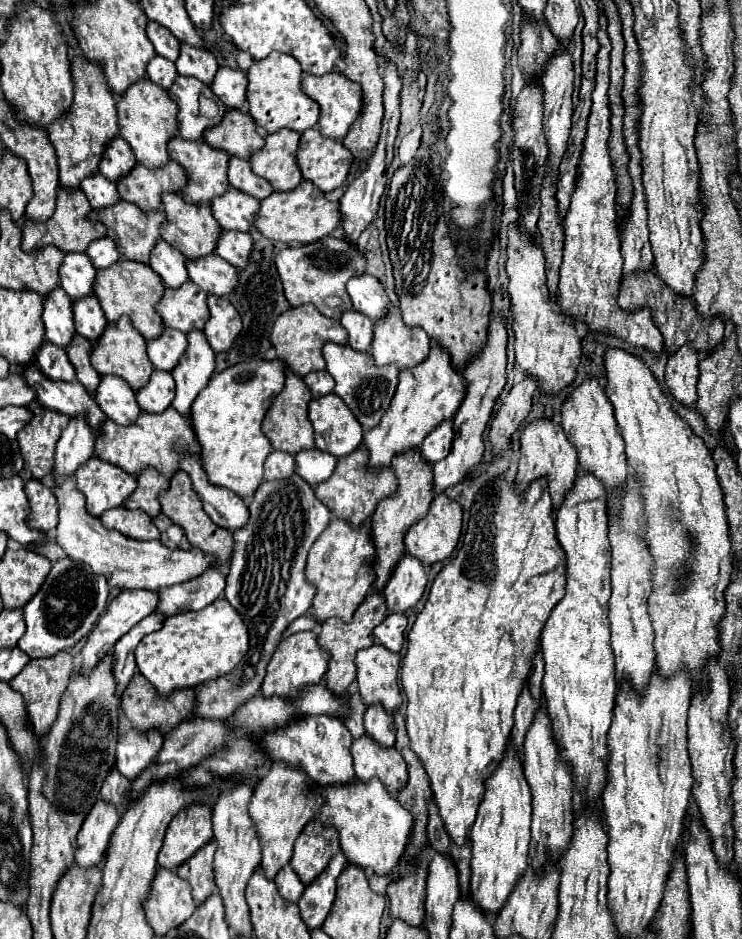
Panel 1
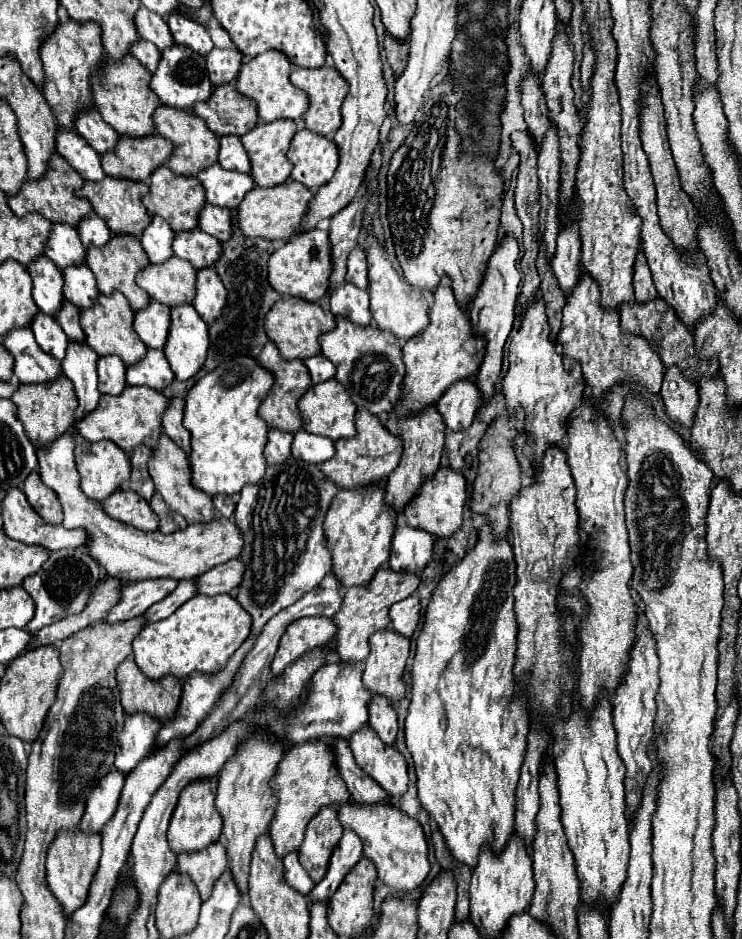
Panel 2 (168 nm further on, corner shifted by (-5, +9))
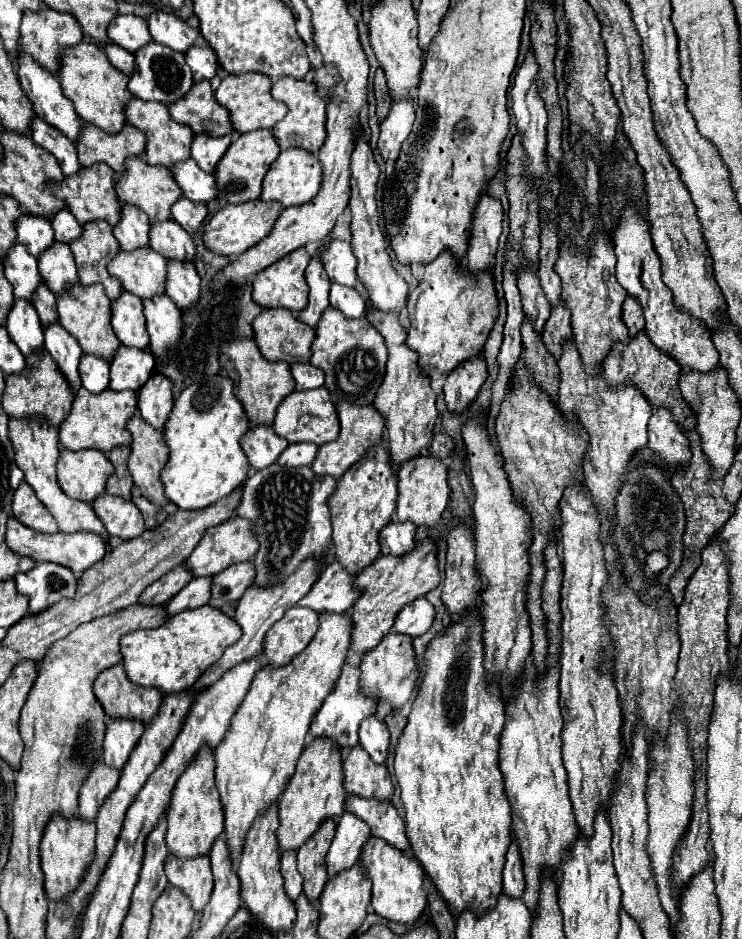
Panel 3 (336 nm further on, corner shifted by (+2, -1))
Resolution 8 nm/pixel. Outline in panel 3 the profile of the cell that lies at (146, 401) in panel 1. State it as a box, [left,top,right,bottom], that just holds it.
[111,346,155,390]

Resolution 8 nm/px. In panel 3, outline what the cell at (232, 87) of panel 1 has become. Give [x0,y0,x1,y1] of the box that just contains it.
[187,46,219,82]

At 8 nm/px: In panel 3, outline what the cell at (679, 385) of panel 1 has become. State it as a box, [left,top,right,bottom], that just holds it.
[649,408,691,466]

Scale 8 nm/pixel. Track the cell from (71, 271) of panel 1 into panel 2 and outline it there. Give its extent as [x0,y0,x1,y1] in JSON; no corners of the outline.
[46,224,86,268]

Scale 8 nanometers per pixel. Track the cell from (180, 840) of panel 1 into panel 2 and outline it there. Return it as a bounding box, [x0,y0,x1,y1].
[168,778,222,854]

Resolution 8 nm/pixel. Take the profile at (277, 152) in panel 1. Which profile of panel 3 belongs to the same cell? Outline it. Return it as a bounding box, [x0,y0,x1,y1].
[215,130,281,204]

